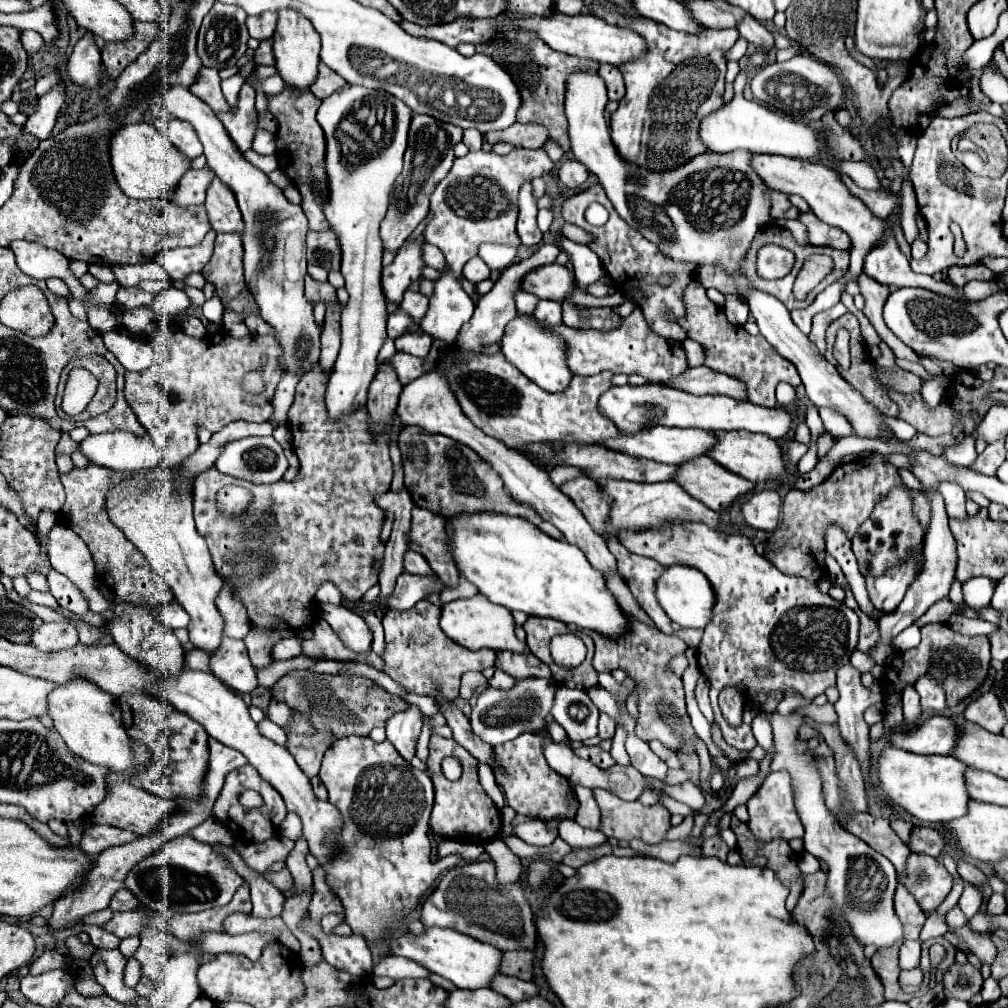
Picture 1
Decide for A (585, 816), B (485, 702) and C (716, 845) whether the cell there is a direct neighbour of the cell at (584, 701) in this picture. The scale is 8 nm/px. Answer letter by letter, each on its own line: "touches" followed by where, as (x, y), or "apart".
A: apart
B: touches (553, 699)
C: apart

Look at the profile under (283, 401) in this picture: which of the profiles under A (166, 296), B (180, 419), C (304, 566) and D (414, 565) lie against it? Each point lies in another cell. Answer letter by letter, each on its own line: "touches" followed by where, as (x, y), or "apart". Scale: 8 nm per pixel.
A: apart
B: touches (273, 396)
C: touches (293, 401)
D: apart

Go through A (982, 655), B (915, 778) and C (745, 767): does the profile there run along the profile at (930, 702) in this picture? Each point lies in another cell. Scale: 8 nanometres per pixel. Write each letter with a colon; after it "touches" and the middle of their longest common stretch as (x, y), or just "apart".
A: touches (937, 682)
B: apart
C: apart

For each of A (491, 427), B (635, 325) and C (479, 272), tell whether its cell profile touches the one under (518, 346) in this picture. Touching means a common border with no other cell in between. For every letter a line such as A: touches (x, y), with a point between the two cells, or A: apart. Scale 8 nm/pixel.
A: touches (531, 379)
B: touches (566, 345)
C: apart

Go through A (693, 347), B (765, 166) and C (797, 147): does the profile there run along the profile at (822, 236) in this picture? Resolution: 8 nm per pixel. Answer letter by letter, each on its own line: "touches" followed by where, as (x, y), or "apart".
A: apart
B: touches (834, 227)
C: apart

